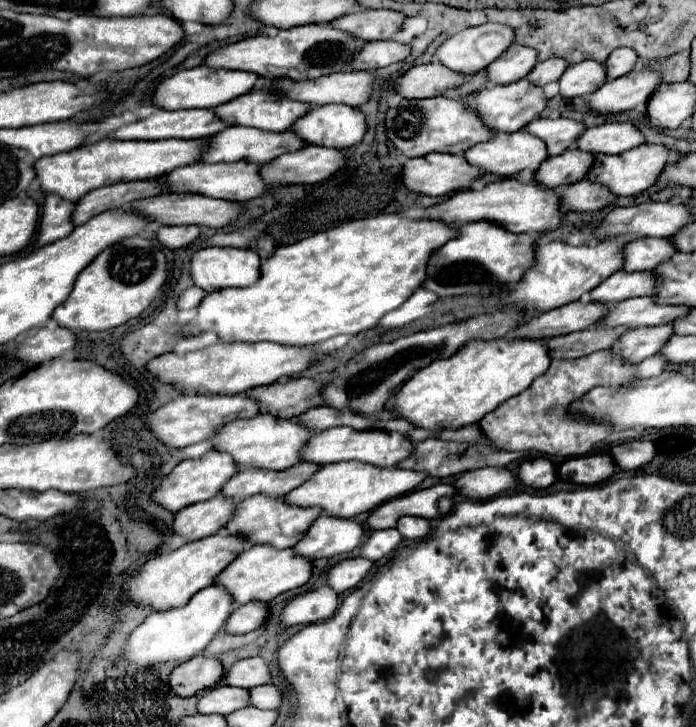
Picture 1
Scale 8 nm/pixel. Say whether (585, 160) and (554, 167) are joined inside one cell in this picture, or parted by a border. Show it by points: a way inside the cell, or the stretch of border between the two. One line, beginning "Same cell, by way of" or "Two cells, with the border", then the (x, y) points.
Same cell, by way of (568, 165)

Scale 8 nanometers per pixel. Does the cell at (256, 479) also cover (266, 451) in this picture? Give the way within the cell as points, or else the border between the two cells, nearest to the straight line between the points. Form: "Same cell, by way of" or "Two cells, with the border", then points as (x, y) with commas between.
Two cells, with the border (238, 470), (253, 468), (280, 471), (285, 470), (286, 468), (290, 468), (290, 466), (293, 466), (294, 464), (299, 464), (301, 461)

